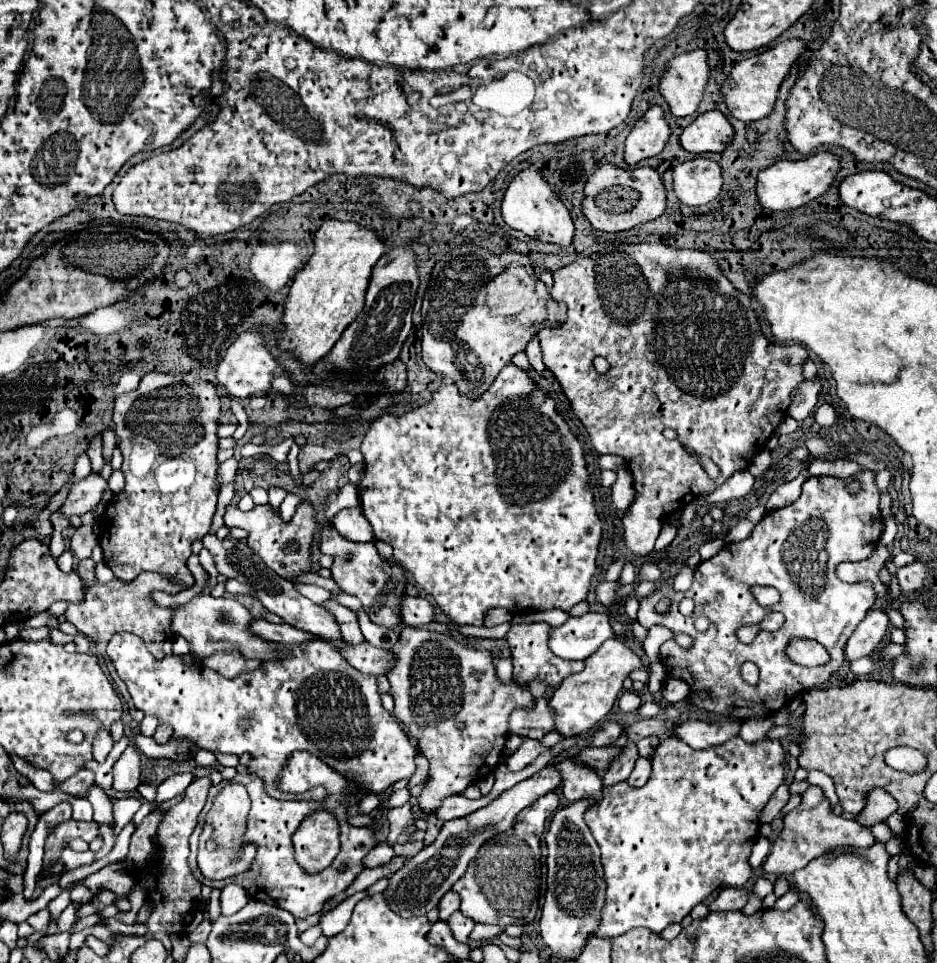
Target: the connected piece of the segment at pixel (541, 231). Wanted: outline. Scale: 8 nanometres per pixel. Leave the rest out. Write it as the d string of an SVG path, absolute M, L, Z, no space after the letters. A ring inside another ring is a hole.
M529 165L527 169L523 169L521 173L517 173L513 177L513 181L509 183L509 187L505 191L505 197L503 197L503 203L501 203L501 213L503 213L505 223L511 229L523 231L525 235L541 239L541 241L557 243L561 247L571 245L571 239L573 239L571 213L563 205L563 201L555 195L555 191L551 189L543 171L537 169L535 165Z

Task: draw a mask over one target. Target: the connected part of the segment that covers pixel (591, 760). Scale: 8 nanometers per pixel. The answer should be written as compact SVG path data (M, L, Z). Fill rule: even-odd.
M609 745L609 747L585 747L577 755L577 759L593 765L593 769L597 769L597 771L605 771L609 767L611 759L617 755L617 751L621 751L621 747L613 747L613 745Z

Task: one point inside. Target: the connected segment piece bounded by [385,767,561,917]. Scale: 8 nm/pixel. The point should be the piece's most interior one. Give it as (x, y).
(418, 887)

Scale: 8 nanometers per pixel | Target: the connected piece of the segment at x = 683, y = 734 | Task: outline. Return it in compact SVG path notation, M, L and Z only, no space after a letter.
M733 717L721 723L685 721L677 725L675 735L679 735L679 739L683 739L693 749L707 749L707 747L723 745L725 741L739 735L739 721Z

